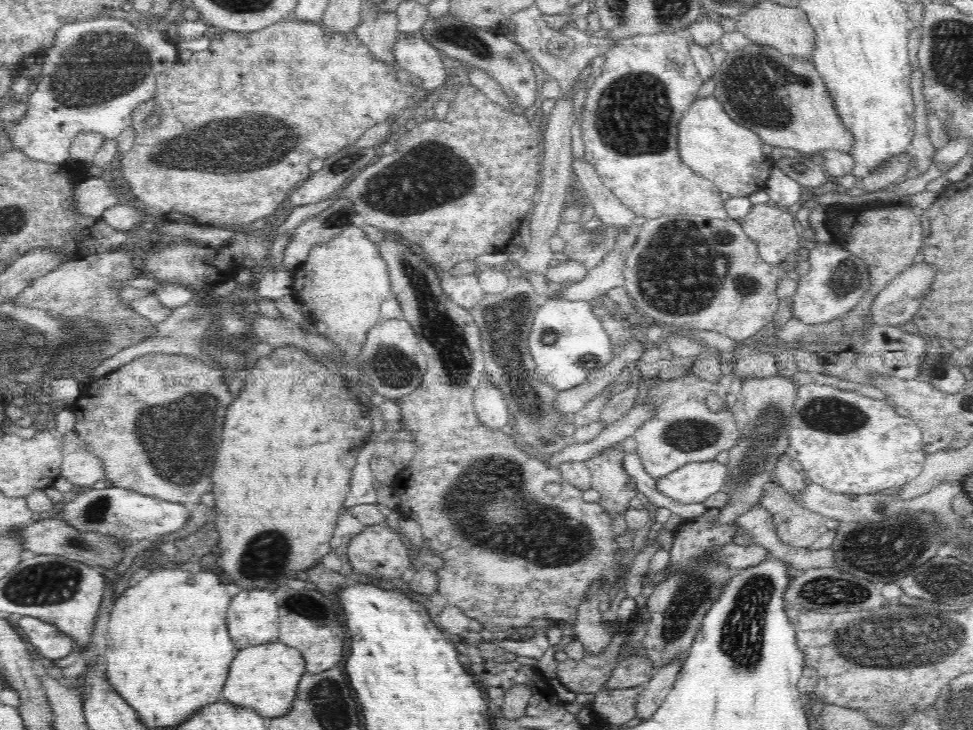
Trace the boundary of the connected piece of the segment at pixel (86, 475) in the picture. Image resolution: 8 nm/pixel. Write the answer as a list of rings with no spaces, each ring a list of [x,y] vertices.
[[[74,430],[61,437],[61,451],[61,476],[76,489],[91,488],[97,481],[104,480],[102,461],[88,451],[85,442]]]

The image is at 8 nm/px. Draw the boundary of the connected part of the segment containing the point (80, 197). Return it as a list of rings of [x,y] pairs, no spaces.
[[[87,176],[73,190],[73,208],[82,216],[101,216],[107,208],[118,204],[119,198],[100,176]]]

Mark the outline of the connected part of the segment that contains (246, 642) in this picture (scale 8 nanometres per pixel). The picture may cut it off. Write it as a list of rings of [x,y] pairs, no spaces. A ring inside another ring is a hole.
[[[238,590],[232,593],[226,616],[228,616],[228,632],[236,650],[278,641],[279,606],[278,593],[272,590]]]

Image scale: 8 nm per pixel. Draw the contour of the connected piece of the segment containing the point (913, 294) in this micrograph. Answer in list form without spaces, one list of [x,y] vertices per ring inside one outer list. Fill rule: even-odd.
[[[913,263],[895,276],[870,305],[872,323],[905,326],[918,312],[925,294],[931,291],[934,270],[929,264]]]

